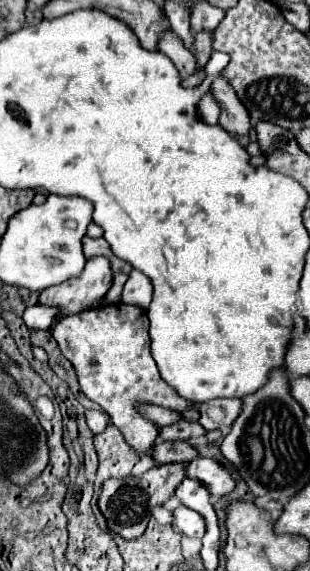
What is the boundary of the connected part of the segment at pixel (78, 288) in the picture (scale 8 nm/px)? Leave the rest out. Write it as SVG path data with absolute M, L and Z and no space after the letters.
M97 256L87 260L81 276L69 278L59 286L51 286L43 290L39 296L39 304L59 306L63 312L61 316L55 318L57 322L63 316L87 310L95 300L103 298L109 292L111 282L113 282L113 272L109 260Z

